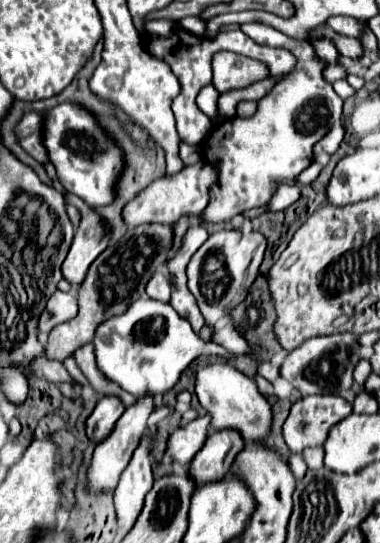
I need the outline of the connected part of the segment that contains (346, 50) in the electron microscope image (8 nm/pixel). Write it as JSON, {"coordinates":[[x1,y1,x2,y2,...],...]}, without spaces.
{"coordinates":[[322,24,322,28,316,28,316,38,328,38,336,46,336,50,346,58,360,58,364,54,364,46,360,40,342,36,332,28,328,28,326,24]]}

